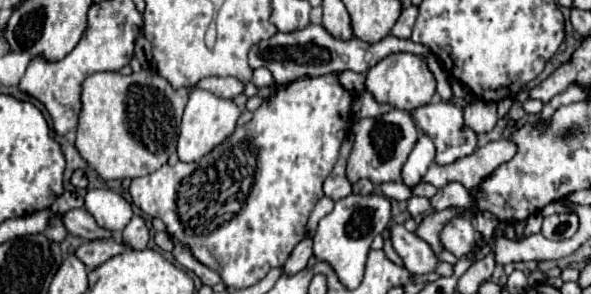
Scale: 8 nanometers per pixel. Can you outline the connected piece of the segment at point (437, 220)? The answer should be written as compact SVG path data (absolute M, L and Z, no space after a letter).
M444 209L444 211L434 211L432 215L426 215L426 217L420 221L420 225L418 225L418 229L416 229L416 235L418 235L420 239L424 239L426 243L438 243L438 251L442 251L444 247L442 247L442 243L440 243L440 231L442 231L442 227L444 227L450 219L454 219L458 213L460 213L458 209Z

